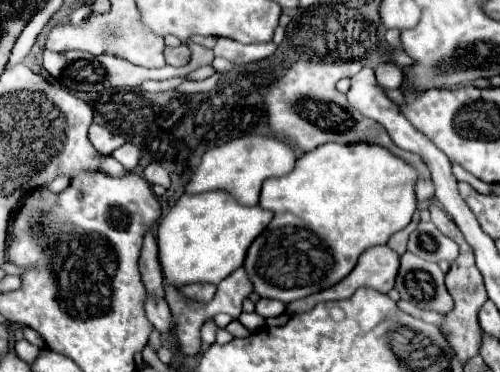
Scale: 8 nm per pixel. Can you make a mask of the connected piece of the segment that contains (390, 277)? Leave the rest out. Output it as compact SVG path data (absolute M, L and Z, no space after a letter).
M388 245L370 247L368 253L364 253L358 259L356 269L342 279L338 285L324 289L322 293L314 293L306 299L298 299L288 305L288 313L306 313L316 303L322 301L336 301L336 299L348 299L356 289L370 287L382 293L388 293L394 287L394 279L400 269L400 255L392 251Z

